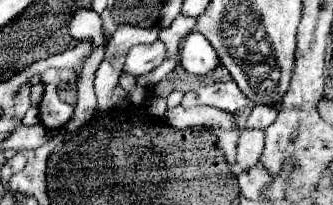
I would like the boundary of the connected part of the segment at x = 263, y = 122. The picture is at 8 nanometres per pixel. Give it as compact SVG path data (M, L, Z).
M257 104L247 120L247 128L267 128L277 118L277 112L279 112L279 106L275 106L275 104L271 104L271 106Z

